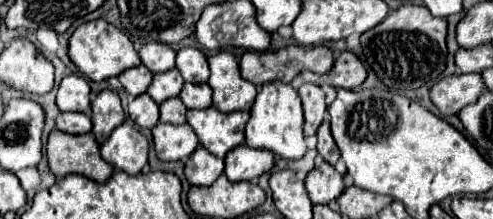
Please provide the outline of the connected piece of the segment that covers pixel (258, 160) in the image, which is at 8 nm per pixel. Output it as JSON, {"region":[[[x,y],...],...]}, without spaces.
{"region":[[[238,146],[232,148],[224,158],[224,174],[230,182],[242,182],[242,180],[254,180],[260,174],[272,170],[274,166],[274,152],[270,150],[254,150],[250,146]]]}

